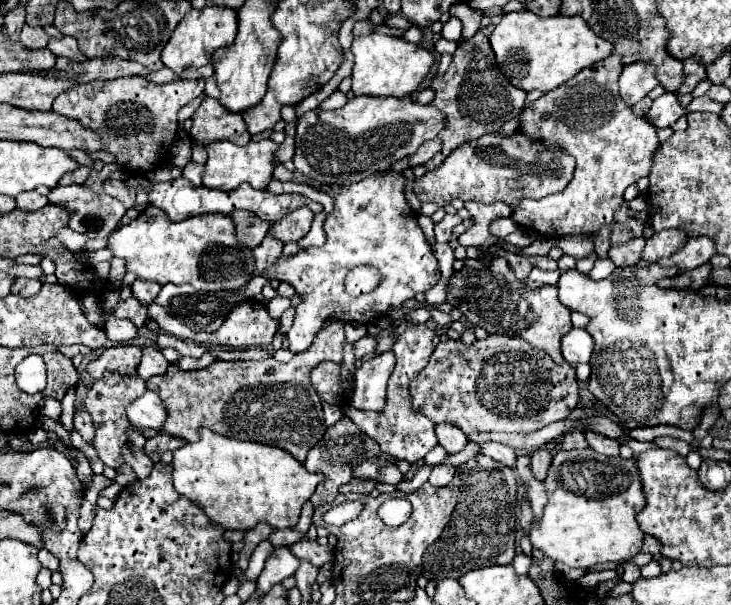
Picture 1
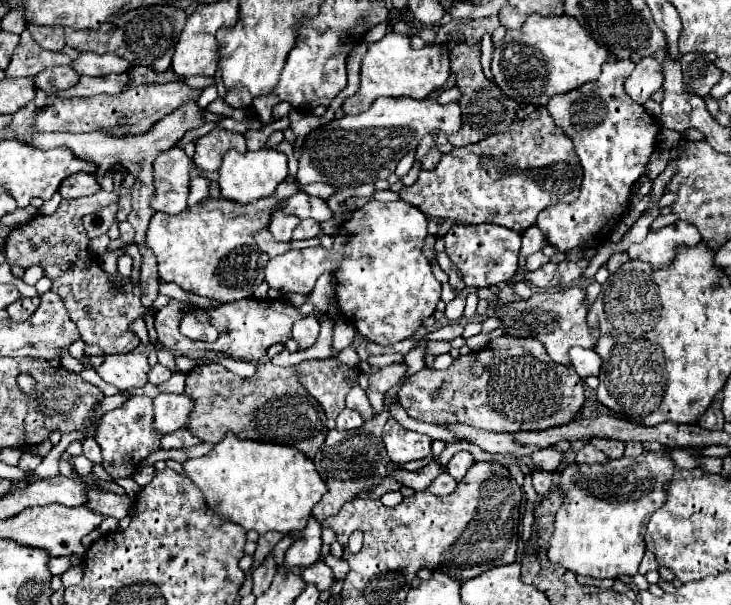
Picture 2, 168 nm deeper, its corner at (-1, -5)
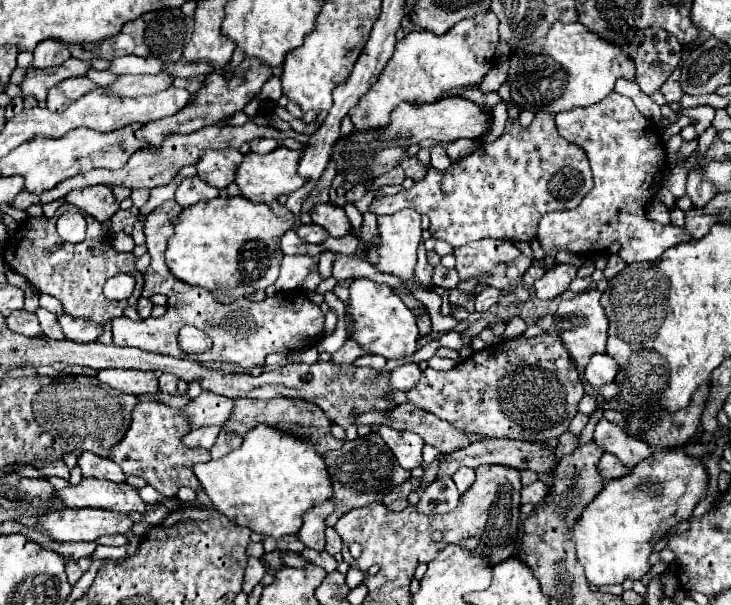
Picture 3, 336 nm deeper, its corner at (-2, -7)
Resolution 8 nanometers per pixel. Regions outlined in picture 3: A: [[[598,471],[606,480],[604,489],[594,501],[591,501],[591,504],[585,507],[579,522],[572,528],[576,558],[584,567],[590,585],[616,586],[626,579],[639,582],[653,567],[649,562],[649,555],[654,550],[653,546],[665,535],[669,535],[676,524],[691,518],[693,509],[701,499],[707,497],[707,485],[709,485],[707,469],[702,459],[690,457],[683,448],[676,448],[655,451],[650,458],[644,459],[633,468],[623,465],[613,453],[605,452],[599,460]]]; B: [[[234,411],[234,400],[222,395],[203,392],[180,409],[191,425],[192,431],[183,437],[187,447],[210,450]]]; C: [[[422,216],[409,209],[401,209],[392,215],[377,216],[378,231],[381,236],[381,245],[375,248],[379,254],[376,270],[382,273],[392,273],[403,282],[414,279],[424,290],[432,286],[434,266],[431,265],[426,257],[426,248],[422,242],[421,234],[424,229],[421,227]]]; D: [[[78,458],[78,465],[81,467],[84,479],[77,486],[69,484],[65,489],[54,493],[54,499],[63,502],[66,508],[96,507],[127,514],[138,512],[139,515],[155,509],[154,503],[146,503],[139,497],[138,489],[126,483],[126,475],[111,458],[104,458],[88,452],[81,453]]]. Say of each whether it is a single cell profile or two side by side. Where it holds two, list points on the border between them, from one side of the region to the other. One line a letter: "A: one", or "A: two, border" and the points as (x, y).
A: two, border (631, 468), (630, 472), (622, 477), (606, 480)
B: two, border (222, 427), (206, 425), (193, 429)
C: two, border (421, 241), (417, 246), (417, 257), (413, 270), (414, 278)
D: two, border (84, 478), (94, 477), (115, 482), (125, 482)

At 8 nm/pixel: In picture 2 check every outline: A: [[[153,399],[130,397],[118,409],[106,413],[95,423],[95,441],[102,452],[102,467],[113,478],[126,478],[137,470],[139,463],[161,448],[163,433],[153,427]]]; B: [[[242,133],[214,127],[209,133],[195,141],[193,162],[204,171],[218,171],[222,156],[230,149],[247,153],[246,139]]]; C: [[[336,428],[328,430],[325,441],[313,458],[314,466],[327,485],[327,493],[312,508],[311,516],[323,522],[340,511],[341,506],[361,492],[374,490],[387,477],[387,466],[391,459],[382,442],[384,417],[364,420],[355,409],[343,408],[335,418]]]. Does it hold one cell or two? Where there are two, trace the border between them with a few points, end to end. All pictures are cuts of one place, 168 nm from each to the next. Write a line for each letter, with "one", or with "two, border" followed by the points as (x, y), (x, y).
A: one
B: one
C: two, border (365, 420), (359, 427), (353, 429), (340, 430), (336, 428)

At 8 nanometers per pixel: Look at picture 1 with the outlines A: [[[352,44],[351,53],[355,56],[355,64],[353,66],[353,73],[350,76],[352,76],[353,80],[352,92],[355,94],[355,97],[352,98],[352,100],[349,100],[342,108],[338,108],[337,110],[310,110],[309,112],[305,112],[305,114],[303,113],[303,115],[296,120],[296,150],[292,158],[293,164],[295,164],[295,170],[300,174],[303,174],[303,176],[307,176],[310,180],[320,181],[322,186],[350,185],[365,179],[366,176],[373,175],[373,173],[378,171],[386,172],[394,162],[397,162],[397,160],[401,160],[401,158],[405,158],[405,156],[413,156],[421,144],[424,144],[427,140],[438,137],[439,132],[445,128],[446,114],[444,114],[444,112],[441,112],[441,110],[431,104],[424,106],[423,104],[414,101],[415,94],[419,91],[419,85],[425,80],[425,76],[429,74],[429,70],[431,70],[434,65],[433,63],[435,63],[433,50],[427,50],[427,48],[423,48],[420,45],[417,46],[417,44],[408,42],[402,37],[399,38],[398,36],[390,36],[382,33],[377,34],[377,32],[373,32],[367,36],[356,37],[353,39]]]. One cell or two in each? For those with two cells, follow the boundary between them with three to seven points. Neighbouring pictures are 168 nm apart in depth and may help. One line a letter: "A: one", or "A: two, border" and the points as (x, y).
A: two, border (355, 96), (385, 96), (414, 96)

